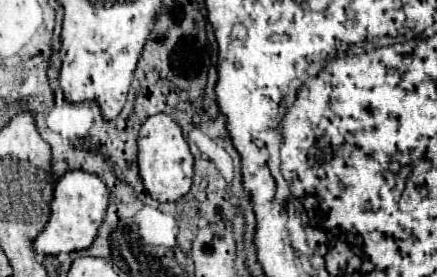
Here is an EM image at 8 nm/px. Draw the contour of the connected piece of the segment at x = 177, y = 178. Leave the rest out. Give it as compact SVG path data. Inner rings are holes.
M167 114L149 116L139 130L137 146L139 146L137 158L139 176L151 198L159 202L175 202L183 198L193 184L193 156L189 152L187 140L181 134L181 128Z

